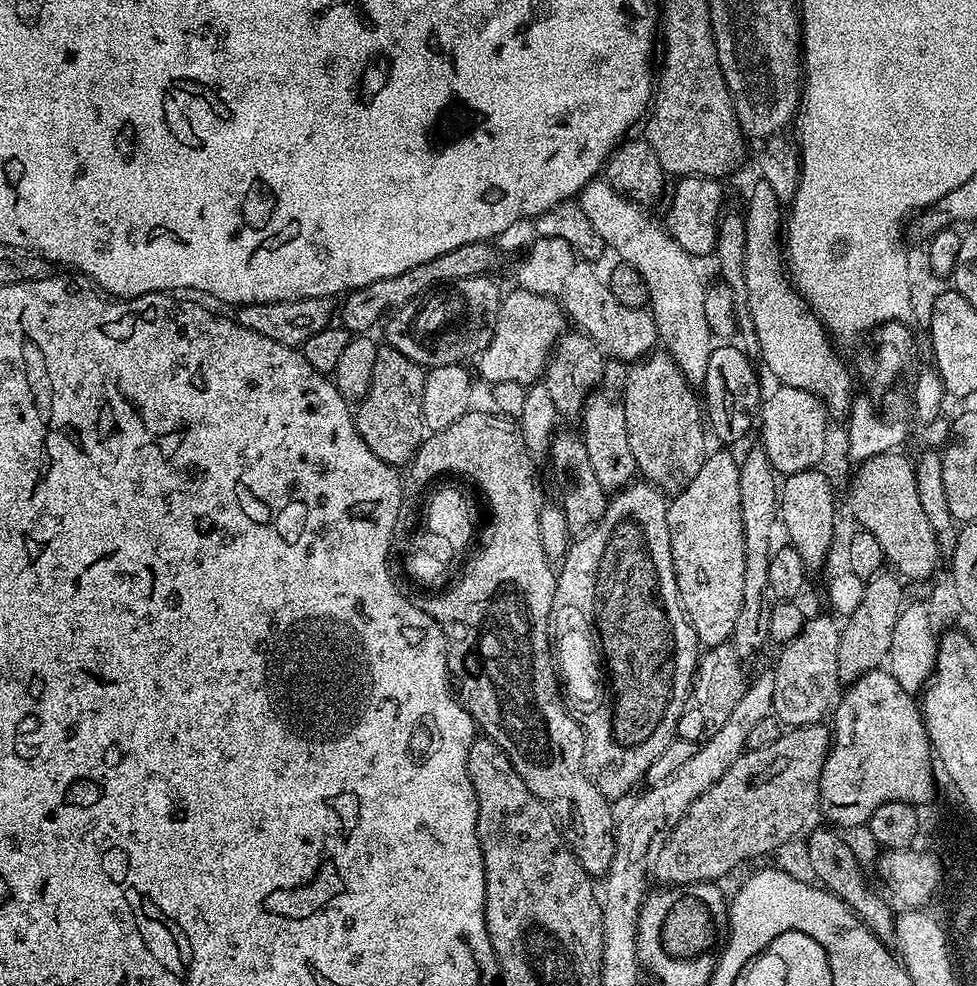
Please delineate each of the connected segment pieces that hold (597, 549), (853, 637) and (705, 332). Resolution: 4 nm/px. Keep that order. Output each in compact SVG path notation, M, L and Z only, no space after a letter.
M633 482L627 488L615 493L609 499L608 509L599 524L589 527L580 541L569 543L568 551L562 557L562 565L558 568L556 593L552 603L552 619L554 625L554 660L558 665L558 676L562 681L562 696L568 705L568 711L584 732L584 770L589 780L603 796L615 798L624 796L639 780L648 775L650 766L654 766L654 758L662 754L677 739L676 727L688 694L692 691L692 680L696 677L696 666L700 663L702 645L696 636L691 620L688 619L678 593L678 582L674 570L674 558L670 550L670 530L668 529L669 501L665 493L654 484Z
M882 570L877 576L871 576L866 581L862 603L858 605L858 610L854 610L854 614L846 617L840 630L838 678L841 685L855 684L867 672L877 671L887 661L895 623L898 622L900 611L906 604L903 586L905 587L901 577L888 570Z
M597 178L580 191L580 209L590 218L590 226L598 230L605 245L620 255L625 264L634 266L646 282L650 311L656 323L656 334L663 351L676 363L678 370L693 386L703 385L706 366L714 347L714 335L706 320L706 281L696 269L697 261L668 233L667 227L655 224L645 209L633 204L608 185L607 179Z

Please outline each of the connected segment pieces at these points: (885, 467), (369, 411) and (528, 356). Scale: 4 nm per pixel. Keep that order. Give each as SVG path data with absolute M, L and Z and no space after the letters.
M903 451L883 452L874 458L863 461L852 480L852 493L848 496L848 504L852 507L852 516L860 523L859 527L865 532L878 538L884 551L885 561L905 581L928 580L936 572L936 567L942 563L936 533L931 529L930 518L922 510L922 500L918 498L918 484L915 482L916 465L903 456Z
M387 346L377 347L370 390L359 401L354 419L362 442L366 442L366 446L370 446L370 450L374 450L374 454L378 454L382 462L393 466L407 465L426 439L422 418L425 375L425 368L418 362L410 362L406 354Z
M519 286L505 295L498 310L498 322L492 331L486 350L480 353L480 376L489 385L498 382L518 382L531 386L543 377L548 367L548 357L566 331L566 313L557 300L539 296Z

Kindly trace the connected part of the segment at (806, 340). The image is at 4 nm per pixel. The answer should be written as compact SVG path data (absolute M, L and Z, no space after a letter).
M761 178L756 182L748 196L748 212L743 217L746 223L748 308L752 311L754 327L761 342L760 360L780 379L777 381L781 385L814 394L824 401L829 413L847 413L854 399L852 376L847 366L836 357L828 329L796 291L788 275L786 252L782 247L782 205L778 194L769 182Z

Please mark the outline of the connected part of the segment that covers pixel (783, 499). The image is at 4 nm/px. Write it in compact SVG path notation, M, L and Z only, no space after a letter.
M821 470L799 472L779 485L779 519L788 535L787 543L802 554L809 570L820 568L828 560L832 539L836 536L836 492L832 480Z

